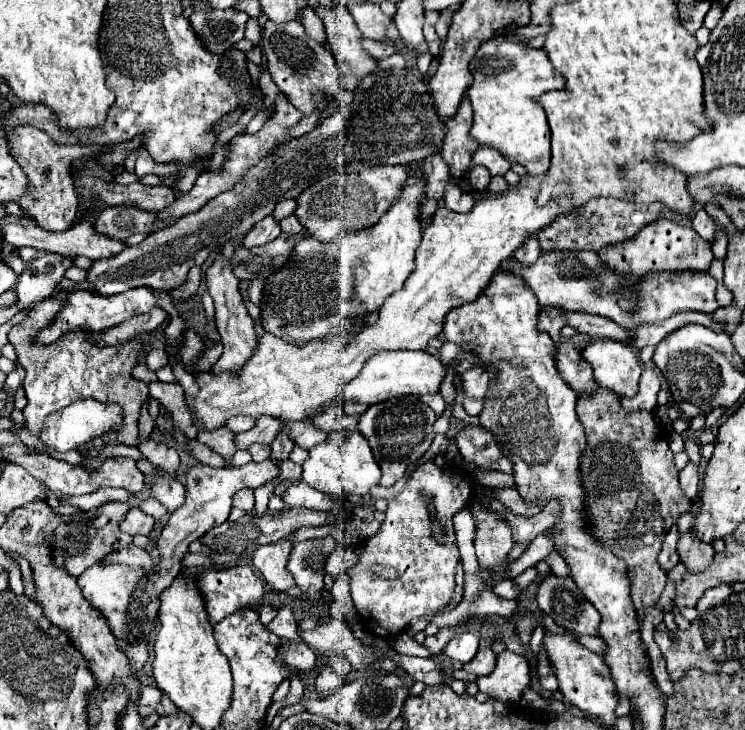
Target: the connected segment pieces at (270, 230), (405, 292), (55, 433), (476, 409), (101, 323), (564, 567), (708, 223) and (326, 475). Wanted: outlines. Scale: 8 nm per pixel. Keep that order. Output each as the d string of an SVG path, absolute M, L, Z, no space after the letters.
M267 215L265 219L261 219L259 223L253 225L253 229L247 233L243 245L249 247L249 249L251 249L251 247L259 247L259 245L267 245L269 241L277 239L279 235L281 235L279 223L277 223L271 215Z
M559 181L547 205L537 205L539 189L511 187L507 193L475 201L471 213L455 213L445 207L437 209L433 221L423 229L413 273L401 291L387 297L375 325L367 325L347 339L327 335L305 345L295 345L271 333L263 333L253 357L237 377L227 373L215 375L211 371L197 375L201 387L197 417L203 421L205 429L223 427L233 415L251 415L253 419L271 415L287 421L303 421L307 411L321 409L329 403L343 385L359 373L371 355L391 349L425 351L429 339L441 333L445 313L451 307L475 301L501 263L509 261L527 237L537 235L555 217L579 211L569 187L571 185L565 181Z
M85 399L85 401L71 403L69 407L63 409L63 413L53 413L47 419L45 429L41 431L39 439L51 449L69 451L69 449L75 449L77 445L83 445L85 441L89 441L93 437L99 437L99 435L105 435L107 431L117 429L119 425L121 425L121 409L119 409L119 405L115 405L115 403L107 405L107 403Z
M462 390L462 395L463 395L462 405L465 411L471 416L479 416L483 409L484 405L483 400L475 400L468 397L464 390Z
M137 287L137 289L129 289L125 293L117 293L111 297L103 297L99 293L91 293L85 289L67 291L59 313L55 315L55 319L51 323L47 323L43 329L39 329L39 333L35 335L35 343L39 343L39 345L55 343L61 335L65 335L69 331L81 331L81 329L83 331L103 331L107 327L121 325L127 317L149 313L155 307L159 307L159 303L157 303L155 291L151 287Z
M553 551L549 557L547 557L547 563L551 565L551 571L555 573L555 575L559 575L559 577L569 577L569 565L565 563L565 559L557 553L557 551Z
M703 207L699 211L695 211L695 215L693 215L693 229L705 241L713 241L713 237L715 237L715 223L713 223L713 219L707 215L707 211Z
M335 431L323 445L313 447L307 461L303 463L303 481L317 491L333 495L339 501L343 501L347 495L365 495L369 487L379 481L379 477L379 465L367 445L367 439L359 431L353 431L349 435Z

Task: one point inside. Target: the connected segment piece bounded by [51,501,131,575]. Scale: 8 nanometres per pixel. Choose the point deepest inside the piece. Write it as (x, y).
(76, 547)

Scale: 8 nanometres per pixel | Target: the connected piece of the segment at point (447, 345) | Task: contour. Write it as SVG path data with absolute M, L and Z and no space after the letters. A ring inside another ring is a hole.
M445 341L443 347L439 349L439 355L441 355L441 363L443 363L443 367L449 367L451 359L453 359L459 351L461 351L459 345L455 345L455 343L451 343L451 341Z

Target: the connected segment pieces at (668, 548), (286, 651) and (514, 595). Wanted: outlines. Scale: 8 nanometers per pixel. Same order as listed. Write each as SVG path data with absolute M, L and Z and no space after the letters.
M673 525L673 527L669 529L669 533L665 535L663 549L661 549L661 553L659 553L659 565L661 565L665 571L673 569L673 567L677 565L677 561L679 561L677 539L679 539L679 529L677 529L677 525Z
M281 641L281 645L279 645L279 651L285 655L285 661L291 665L291 667L295 667L295 669L299 669L301 673L309 673L313 667L315 667L315 653L305 645L305 643L301 643L301 645L297 645L297 647L289 647L285 641Z
M504 580L500 583L498 583L494 589L493 592L498 595L499 597L507 600L514 600L519 598L523 595L523 591L520 591L514 586L514 584L511 582L512 580Z

